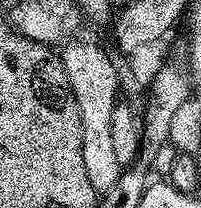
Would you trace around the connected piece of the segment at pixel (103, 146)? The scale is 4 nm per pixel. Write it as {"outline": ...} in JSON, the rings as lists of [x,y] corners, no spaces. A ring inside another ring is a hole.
{"outline":[[[75,42],[72,46],[66,46],[62,47],[64,50],[61,50],[61,57],[81,112],[81,156],[85,159],[85,173],[89,175],[89,184],[93,184],[95,191],[102,192],[117,184],[121,169],[120,151],[111,139],[113,108],[121,94],[117,68],[114,67],[112,55],[91,42]]]}

